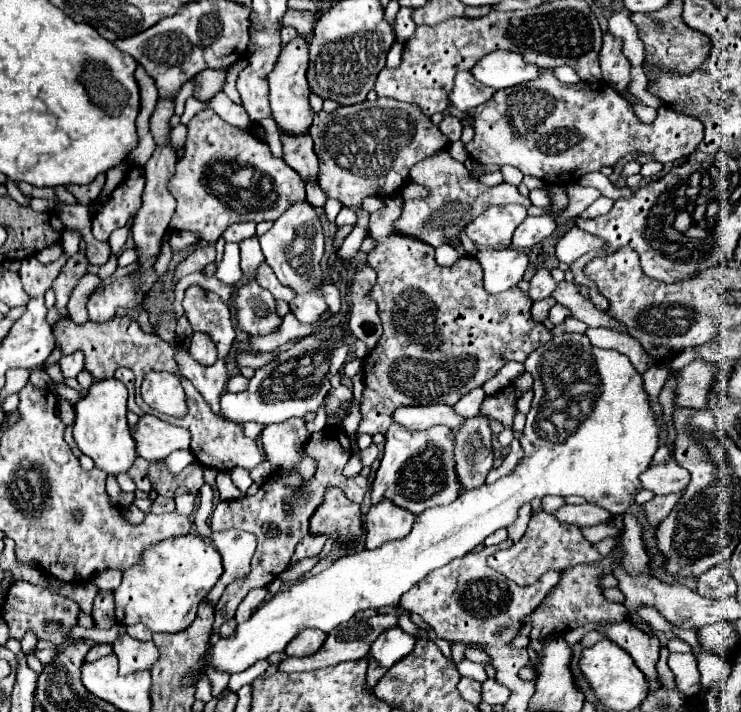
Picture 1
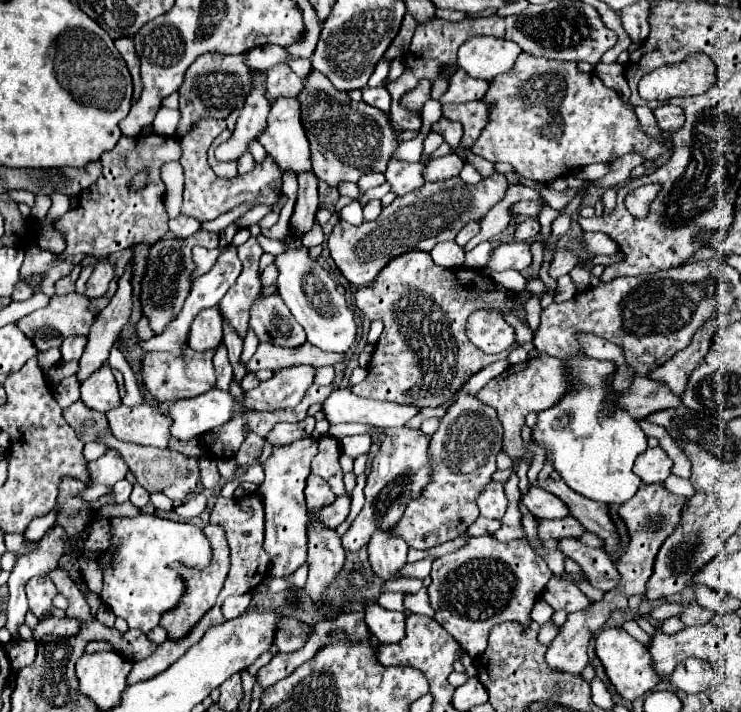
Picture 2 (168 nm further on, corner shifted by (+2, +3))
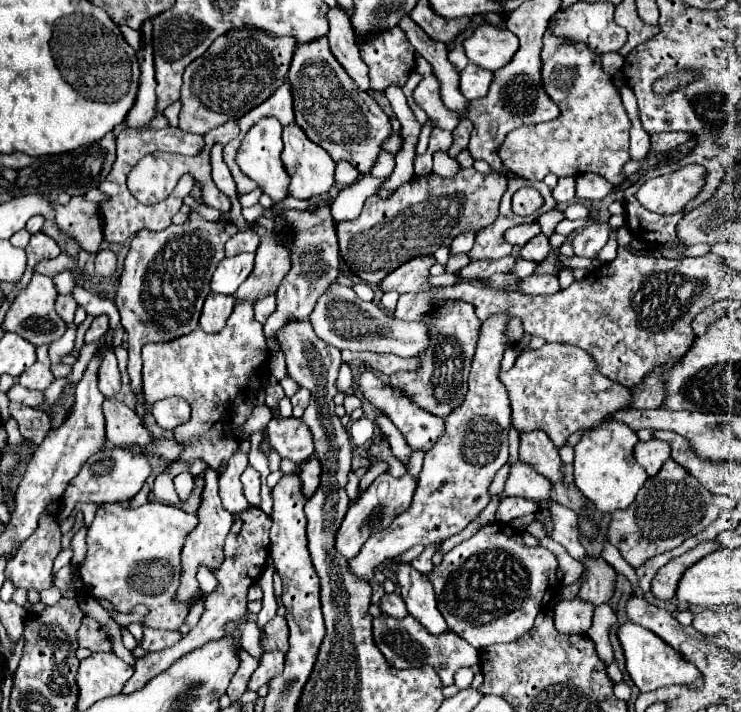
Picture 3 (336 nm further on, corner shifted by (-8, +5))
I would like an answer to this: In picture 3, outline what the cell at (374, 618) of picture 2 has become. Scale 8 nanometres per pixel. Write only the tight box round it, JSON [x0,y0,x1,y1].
[380,591,408,619]

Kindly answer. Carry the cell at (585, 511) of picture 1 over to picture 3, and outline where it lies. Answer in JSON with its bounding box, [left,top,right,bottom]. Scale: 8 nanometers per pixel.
[502,463,550,509]

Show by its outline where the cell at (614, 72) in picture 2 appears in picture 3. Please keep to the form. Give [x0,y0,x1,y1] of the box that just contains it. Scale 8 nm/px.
[650,131,692,153]

